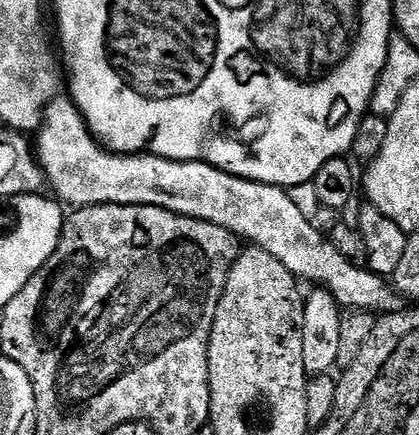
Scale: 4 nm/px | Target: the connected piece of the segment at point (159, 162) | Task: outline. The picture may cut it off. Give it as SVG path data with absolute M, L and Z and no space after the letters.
M57 96L44 109L44 117L34 134L34 153L44 170L47 185L56 192L55 197L69 207L97 206L98 204L118 204L119 206L161 206L175 214L206 220L218 224L235 234L241 240L255 244L261 250L270 252L297 279L311 284L319 284L327 290L336 305L349 311L369 311L393 314L401 309L402 298L387 277L374 273L367 268L356 267L342 256L327 237L324 238L312 227L313 219L298 212L294 200L290 200L287 189L279 186L267 186L264 182L251 182L248 178L239 178L211 166L205 162L175 162L169 158L159 158L157 154L113 154L100 145L96 137L88 131L82 112L72 102L71 97Z

